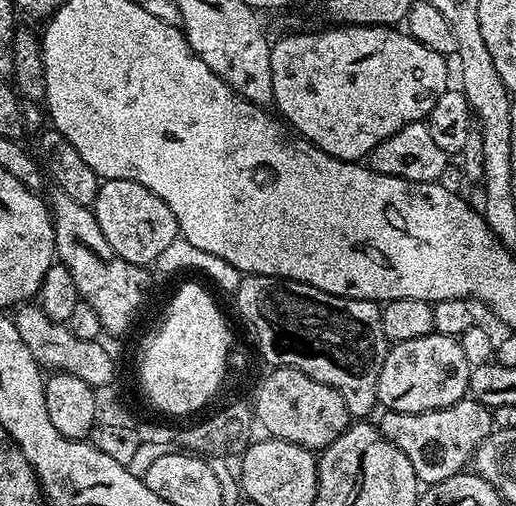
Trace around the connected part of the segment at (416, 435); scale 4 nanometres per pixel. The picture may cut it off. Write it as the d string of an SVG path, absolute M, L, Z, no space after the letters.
M471 397L433 411L398 413L385 410L383 414L378 420L382 437L406 453L410 465L414 465L417 479L424 485L446 481L446 477L461 474L471 464L478 445L482 445L482 441L486 441L486 437L494 430L491 410Z

